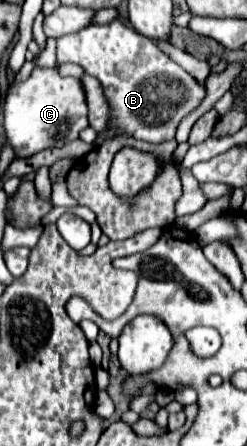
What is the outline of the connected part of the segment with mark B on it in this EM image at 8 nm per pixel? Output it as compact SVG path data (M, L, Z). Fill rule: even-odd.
M112 21L108 25L90 25L82 31L70 33L68 37L58 37L56 47L58 47L58 63L68 63L68 61L78 63L86 75L96 77L102 85L104 97L110 105L110 123L108 129L96 137L96 145L116 135L128 135L148 143L170 141L176 135L178 123L184 117L188 117L192 111L196 111L206 97L204 85L200 85L180 65L176 65L170 57L166 57L150 39L142 37L134 29L124 27L120 21Z

